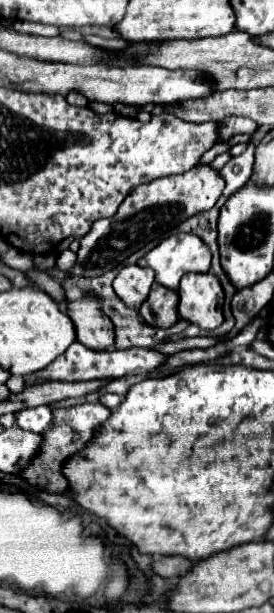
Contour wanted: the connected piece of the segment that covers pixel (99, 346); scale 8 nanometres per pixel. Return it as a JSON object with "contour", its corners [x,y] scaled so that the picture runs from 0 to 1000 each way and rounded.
{"contour":[[[299,483],[292,489],[248,493],[248,515],[277,532],[285,558],[350,574],[416,571],[416,529],[372,512],[350,486]]]}

